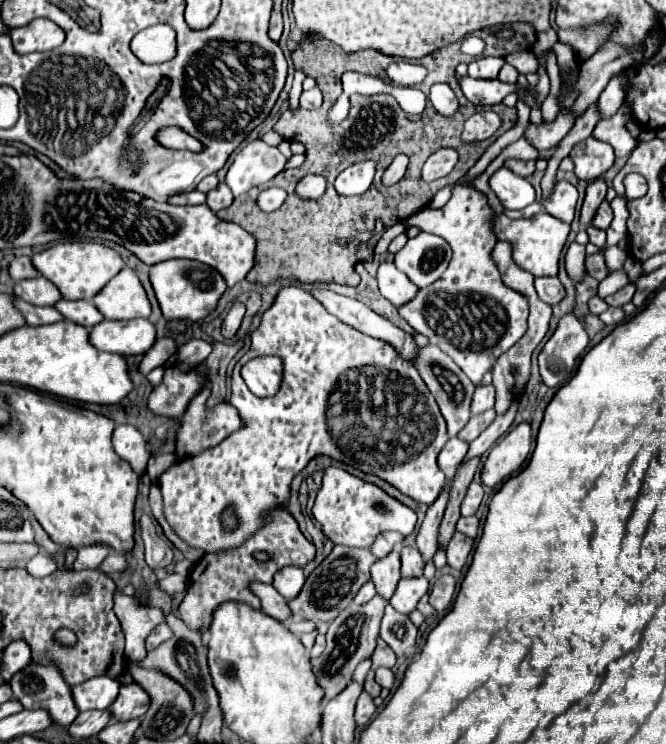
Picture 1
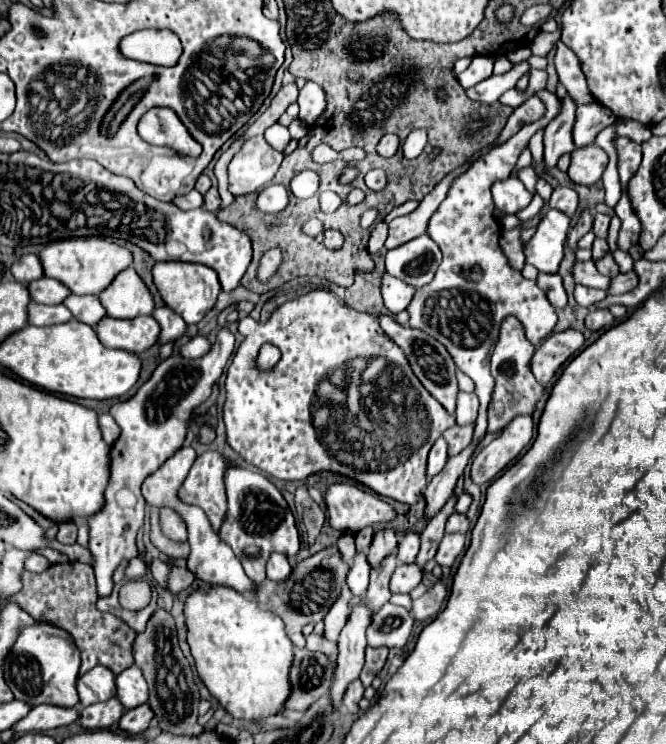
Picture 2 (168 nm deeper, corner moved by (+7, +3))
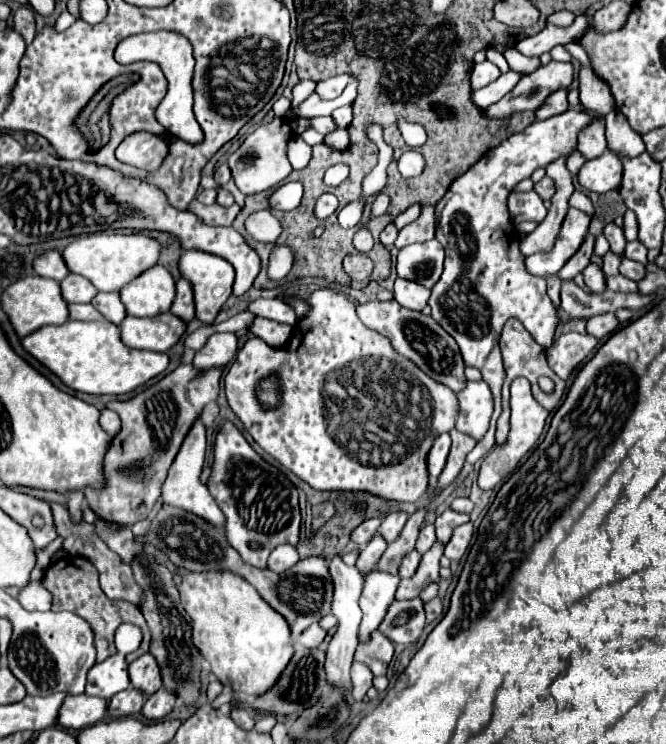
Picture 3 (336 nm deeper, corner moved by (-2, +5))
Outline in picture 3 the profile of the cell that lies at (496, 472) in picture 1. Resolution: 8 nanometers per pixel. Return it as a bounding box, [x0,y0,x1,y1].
[479,378,549,490]

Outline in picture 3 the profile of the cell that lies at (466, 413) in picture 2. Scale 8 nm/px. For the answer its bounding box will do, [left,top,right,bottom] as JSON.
[455,380,493,440]

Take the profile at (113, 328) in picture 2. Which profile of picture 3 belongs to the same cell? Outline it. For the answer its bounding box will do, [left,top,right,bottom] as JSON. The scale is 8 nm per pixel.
[119,312,185,352]

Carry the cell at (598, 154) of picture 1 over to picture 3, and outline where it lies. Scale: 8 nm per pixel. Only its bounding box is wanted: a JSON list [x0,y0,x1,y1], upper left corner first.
[577,152,623,192]

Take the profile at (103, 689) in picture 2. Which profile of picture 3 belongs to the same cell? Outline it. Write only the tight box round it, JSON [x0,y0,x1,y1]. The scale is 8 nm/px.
[87,654,129,698]

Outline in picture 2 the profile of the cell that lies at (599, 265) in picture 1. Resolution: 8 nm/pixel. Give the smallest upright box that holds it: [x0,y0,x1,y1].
[596,254,618,278]

